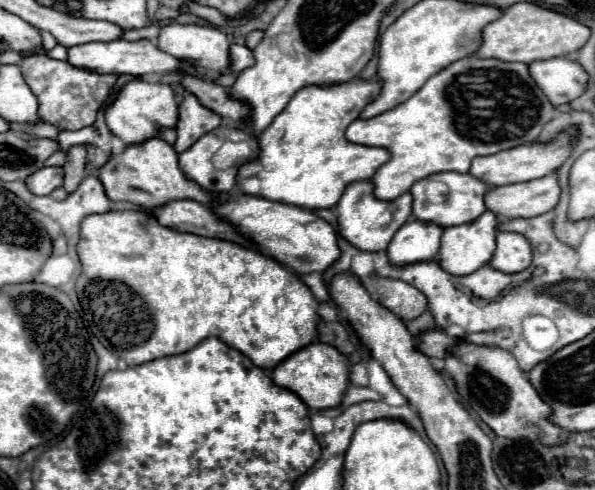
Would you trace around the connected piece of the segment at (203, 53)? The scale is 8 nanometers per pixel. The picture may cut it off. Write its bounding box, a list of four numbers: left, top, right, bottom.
[158,22,230,72]

